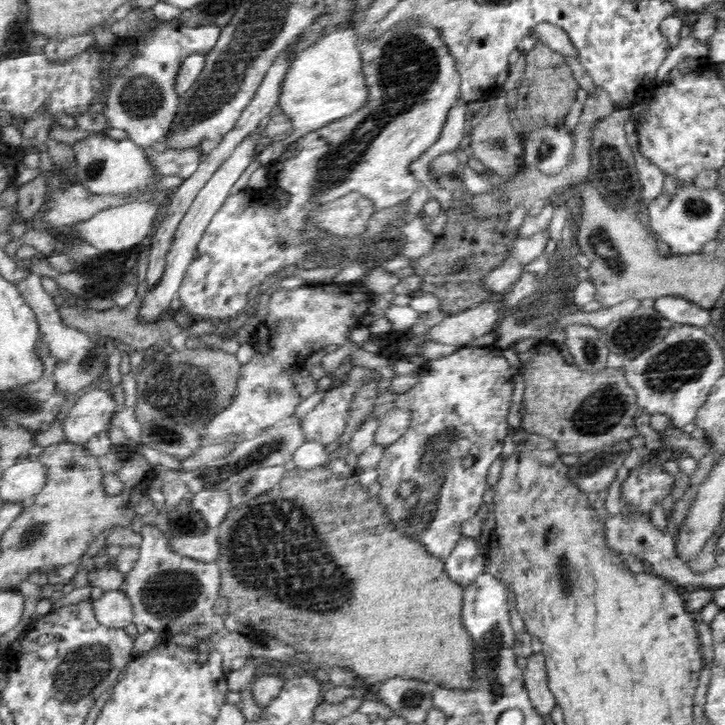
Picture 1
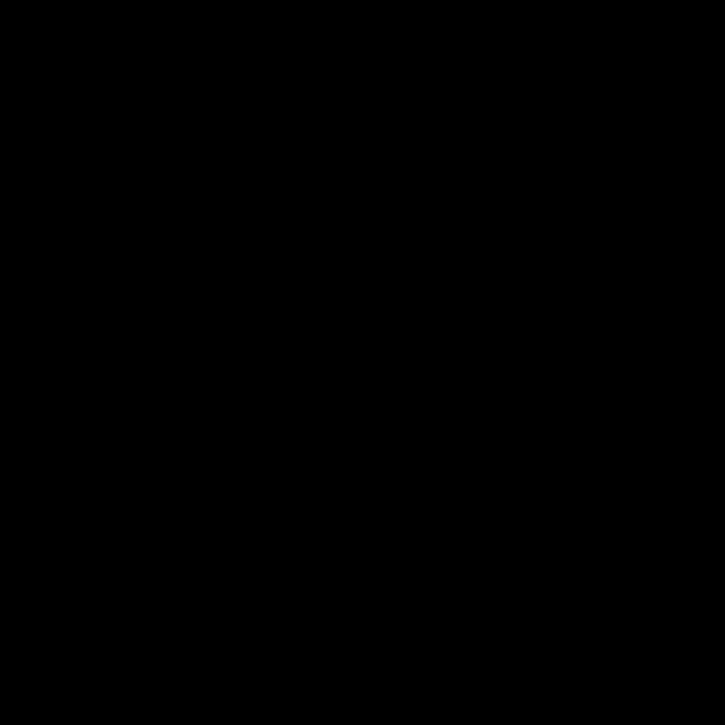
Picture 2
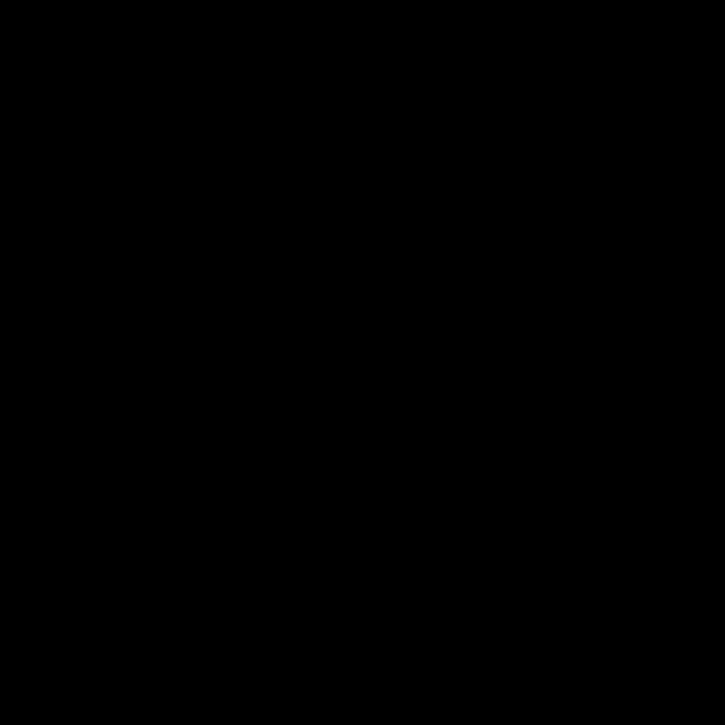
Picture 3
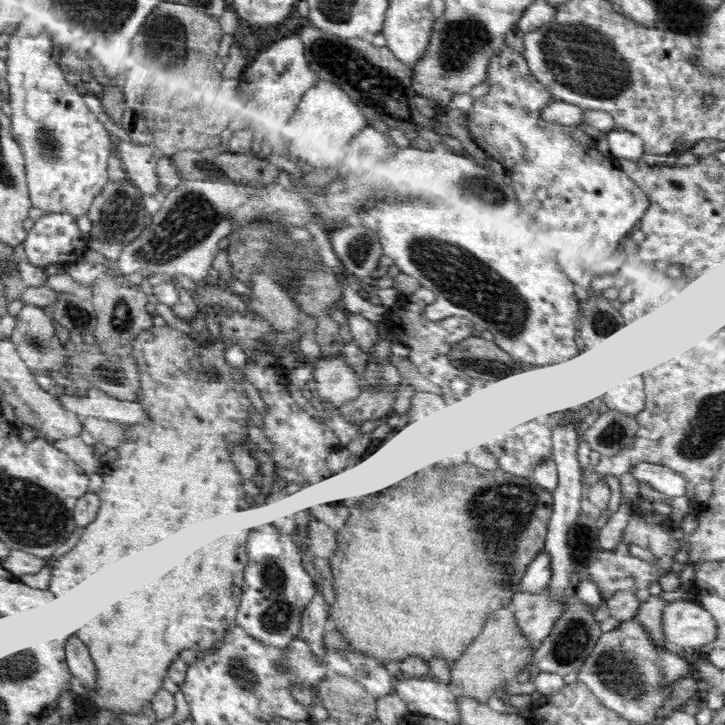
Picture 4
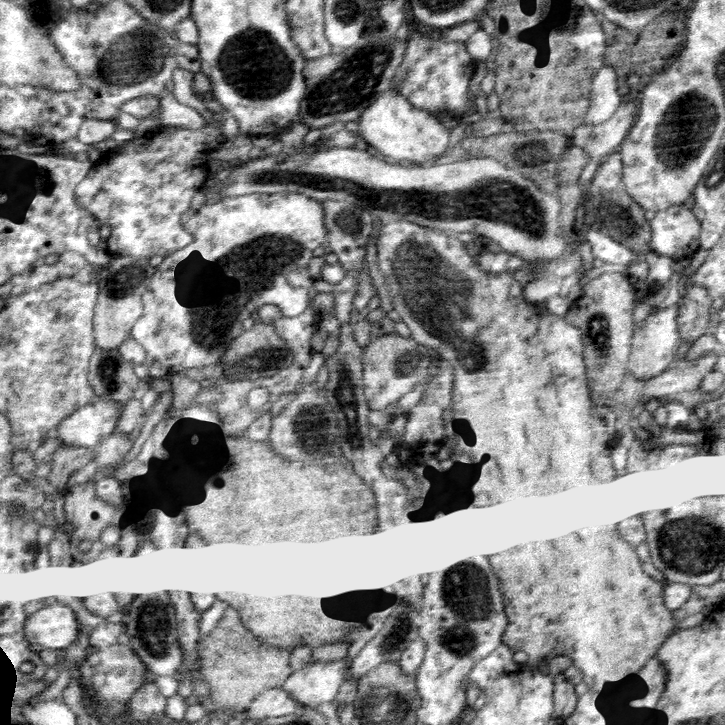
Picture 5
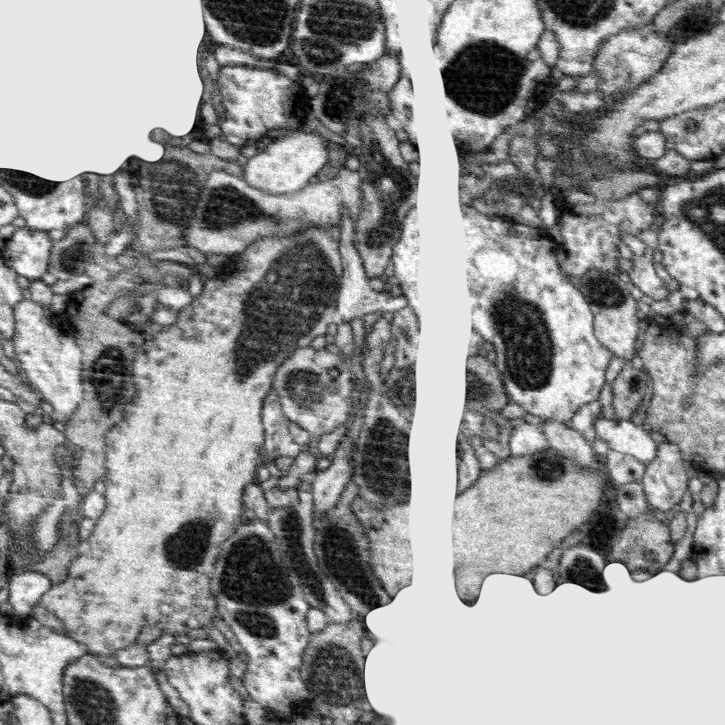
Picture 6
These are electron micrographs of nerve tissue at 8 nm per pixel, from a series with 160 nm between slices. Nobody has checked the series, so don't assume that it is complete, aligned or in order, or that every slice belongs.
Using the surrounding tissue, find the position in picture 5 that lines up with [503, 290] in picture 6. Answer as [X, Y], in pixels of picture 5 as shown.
[241, 259]

